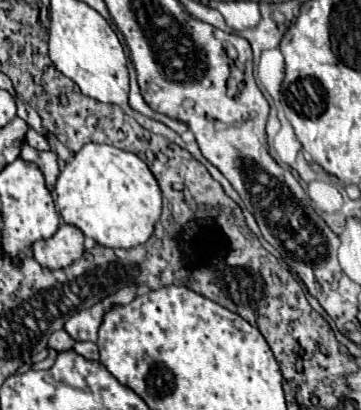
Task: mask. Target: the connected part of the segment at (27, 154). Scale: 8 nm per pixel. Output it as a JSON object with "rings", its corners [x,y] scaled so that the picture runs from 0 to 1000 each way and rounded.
{"rings":[[[66,354],[55,383],[66,393],[83,393],[83,398],[111,407],[111,417],[127,437],[127,456],[150,476],[150,446],[155,446],[155,432],[161,432],[161,378],[150,368],[100,368],[83,354]]]}

